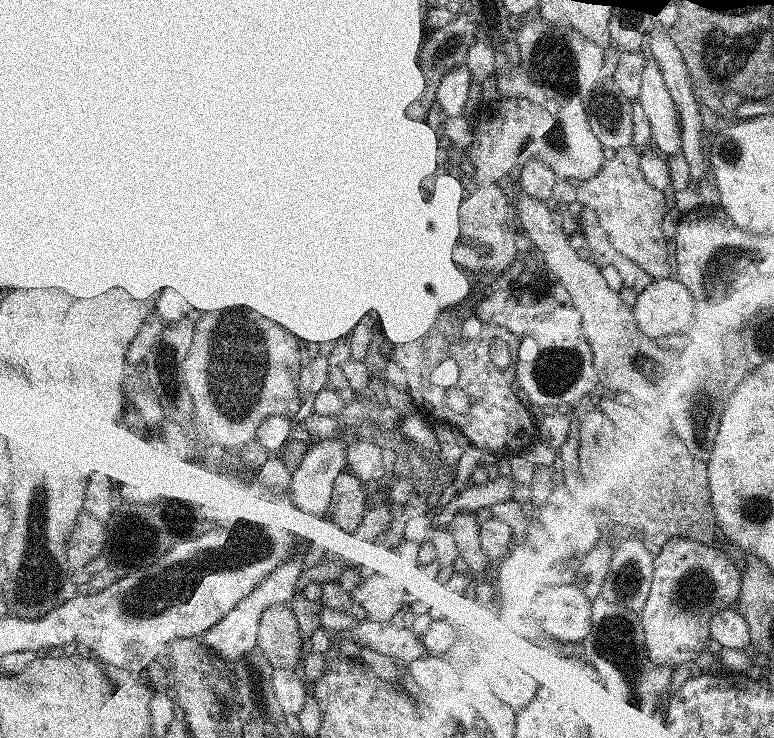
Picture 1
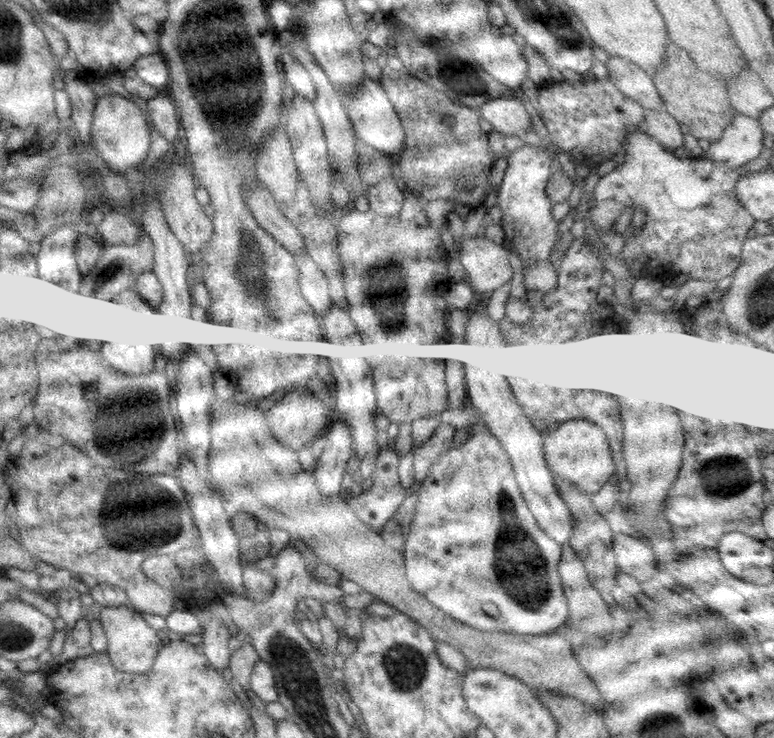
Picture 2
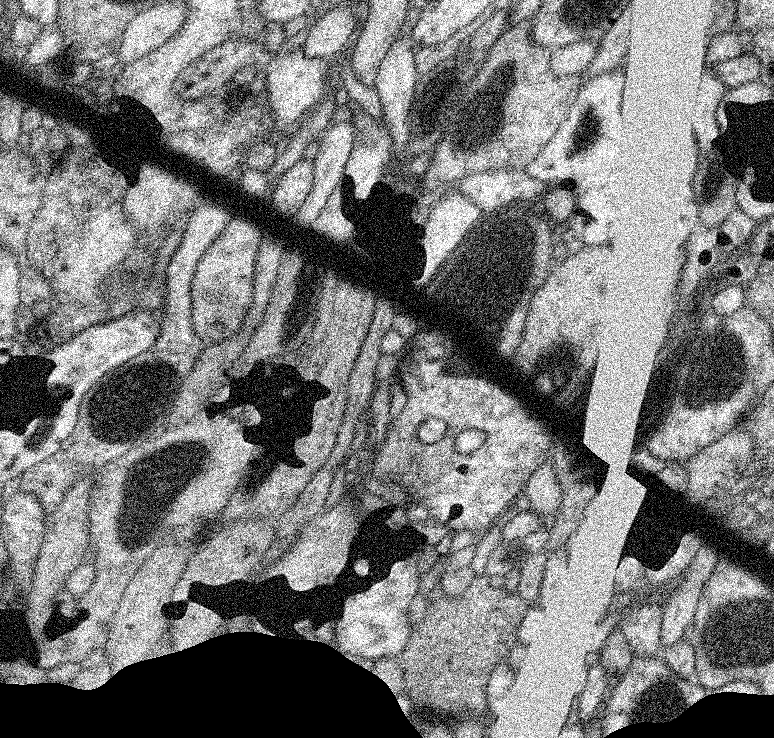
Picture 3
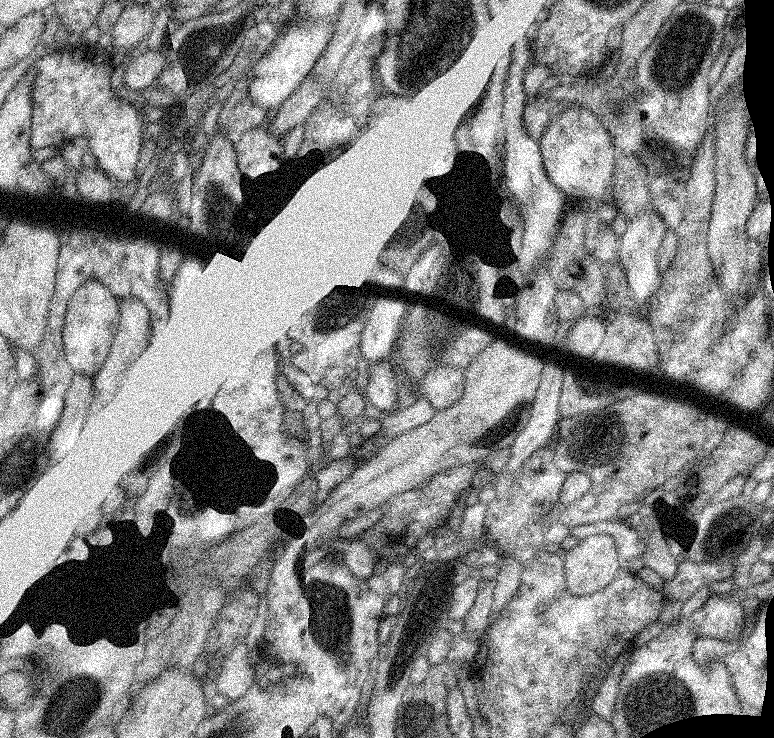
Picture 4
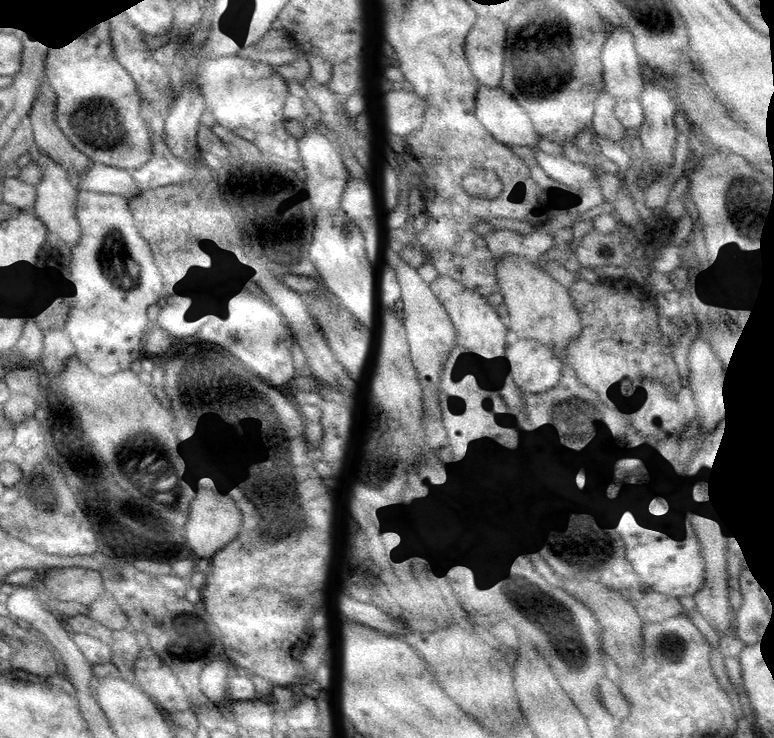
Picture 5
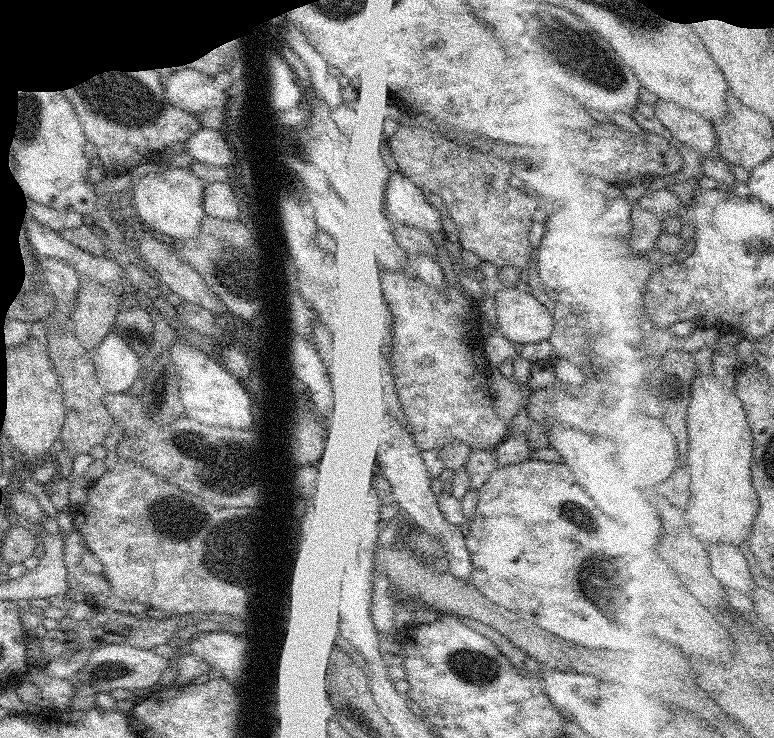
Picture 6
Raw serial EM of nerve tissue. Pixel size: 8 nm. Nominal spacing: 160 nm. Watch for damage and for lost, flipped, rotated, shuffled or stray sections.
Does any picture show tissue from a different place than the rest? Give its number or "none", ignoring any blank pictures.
1

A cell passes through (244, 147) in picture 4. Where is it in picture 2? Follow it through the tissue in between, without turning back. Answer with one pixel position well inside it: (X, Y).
(386, 198)

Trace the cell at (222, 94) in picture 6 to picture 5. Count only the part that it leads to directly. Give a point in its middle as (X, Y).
(2, 55)

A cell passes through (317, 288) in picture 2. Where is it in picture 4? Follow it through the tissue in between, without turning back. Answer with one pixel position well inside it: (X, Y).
(420, 269)

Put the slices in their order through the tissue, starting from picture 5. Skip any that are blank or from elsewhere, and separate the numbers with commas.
5, 3, 4, 2, 6

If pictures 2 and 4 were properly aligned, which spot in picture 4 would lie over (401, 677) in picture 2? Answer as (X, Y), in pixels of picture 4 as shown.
(329, 616)

